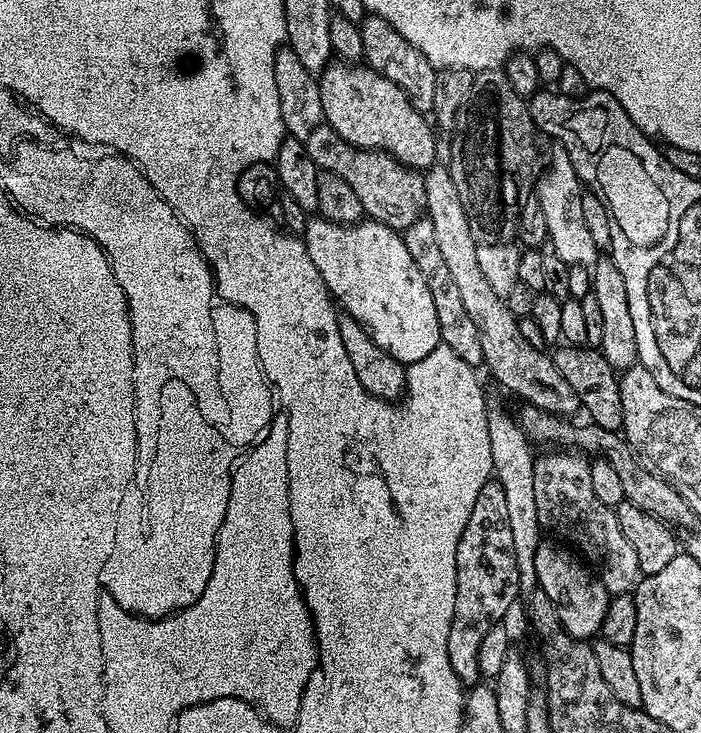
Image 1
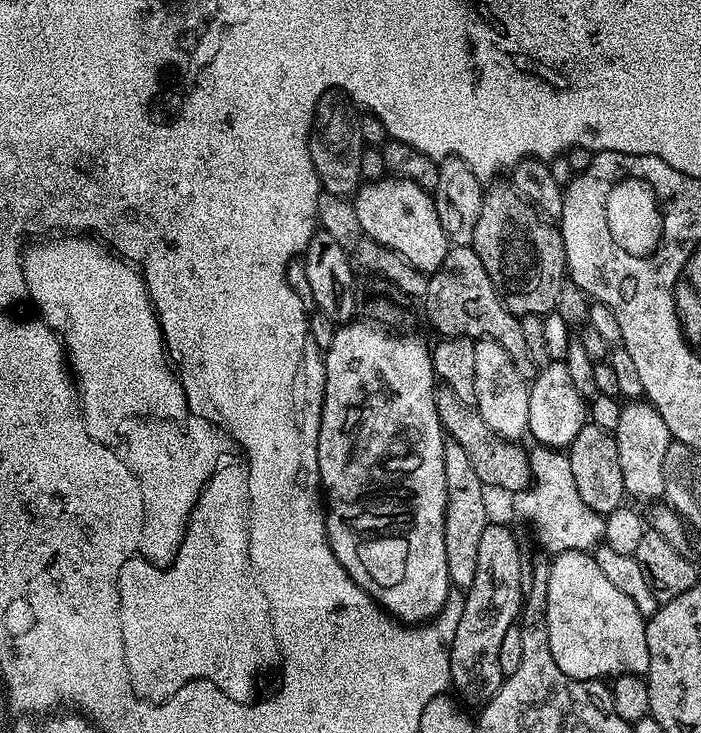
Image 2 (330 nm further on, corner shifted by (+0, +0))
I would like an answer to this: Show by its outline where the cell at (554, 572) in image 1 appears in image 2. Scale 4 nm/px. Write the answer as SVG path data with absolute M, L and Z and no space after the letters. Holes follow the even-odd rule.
M570 550L569 552L557 552L551 557L548 564L548 581L546 582L546 630L550 638L550 654L554 654L554 662L558 662L558 667L562 674L570 674L570 678L579 680L604 680L605 678L615 678L617 676L644 676L650 666L650 646L646 646L646 617L618 590L618 586L608 581L606 574L598 570L598 562L592 552L579 552Z

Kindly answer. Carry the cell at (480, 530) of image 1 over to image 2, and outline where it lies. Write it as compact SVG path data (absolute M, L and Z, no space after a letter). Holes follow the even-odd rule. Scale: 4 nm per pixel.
M490 522L478 542L474 582L463 593L462 618L450 646L450 684L453 689L456 687L455 695L465 705L487 704L504 683L506 678L498 666L498 653L506 630L519 621L525 595L526 568L524 572L520 565L520 544L506 525Z

